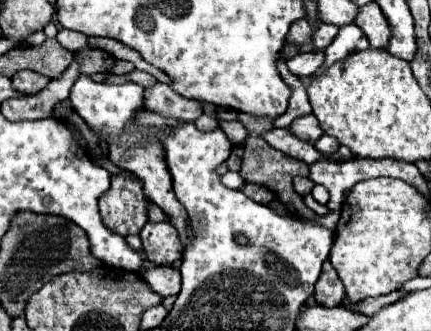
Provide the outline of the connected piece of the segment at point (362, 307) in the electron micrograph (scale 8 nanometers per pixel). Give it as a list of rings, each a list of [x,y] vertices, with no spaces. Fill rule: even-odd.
[[[395,290],[393,294],[385,294],[381,298],[367,298],[365,302],[359,302],[359,304],[349,304],[349,300],[345,298],[343,306],[347,306],[349,310],[355,310],[355,312],[363,312],[363,314],[375,314],[379,312],[381,308],[389,306],[389,304],[395,304],[397,300],[401,300],[403,296],[407,296],[407,292],[403,290]]]

